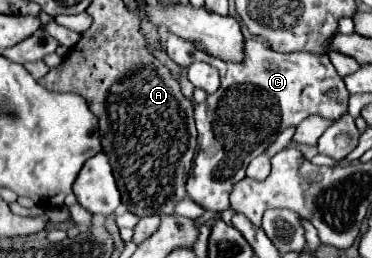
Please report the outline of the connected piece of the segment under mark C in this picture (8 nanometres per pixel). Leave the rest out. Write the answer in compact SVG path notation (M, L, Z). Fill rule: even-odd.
M165 32L165 50L183 68L193 62L207 62L221 74L217 100L205 100L205 104L195 106L199 150L187 178L189 198L209 212L229 208L231 186L245 176L249 162L261 156L285 128L297 126L307 116L321 116L333 122L347 112L349 94L329 56L307 52L279 54L259 40L249 40L247 62L231 64L211 58L211 54L197 50L191 42L171 32Z

